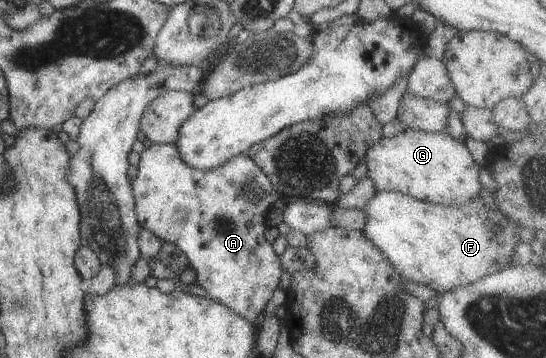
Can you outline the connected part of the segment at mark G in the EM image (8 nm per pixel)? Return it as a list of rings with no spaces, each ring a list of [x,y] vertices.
[[[405,129],[392,137],[384,137],[366,150],[364,158],[367,165],[367,177],[374,182],[376,191],[399,192],[413,196],[418,200],[444,206],[460,206],[468,200],[474,200],[482,190],[480,166],[476,164],[465,142],[445,132],[426,132]]]

